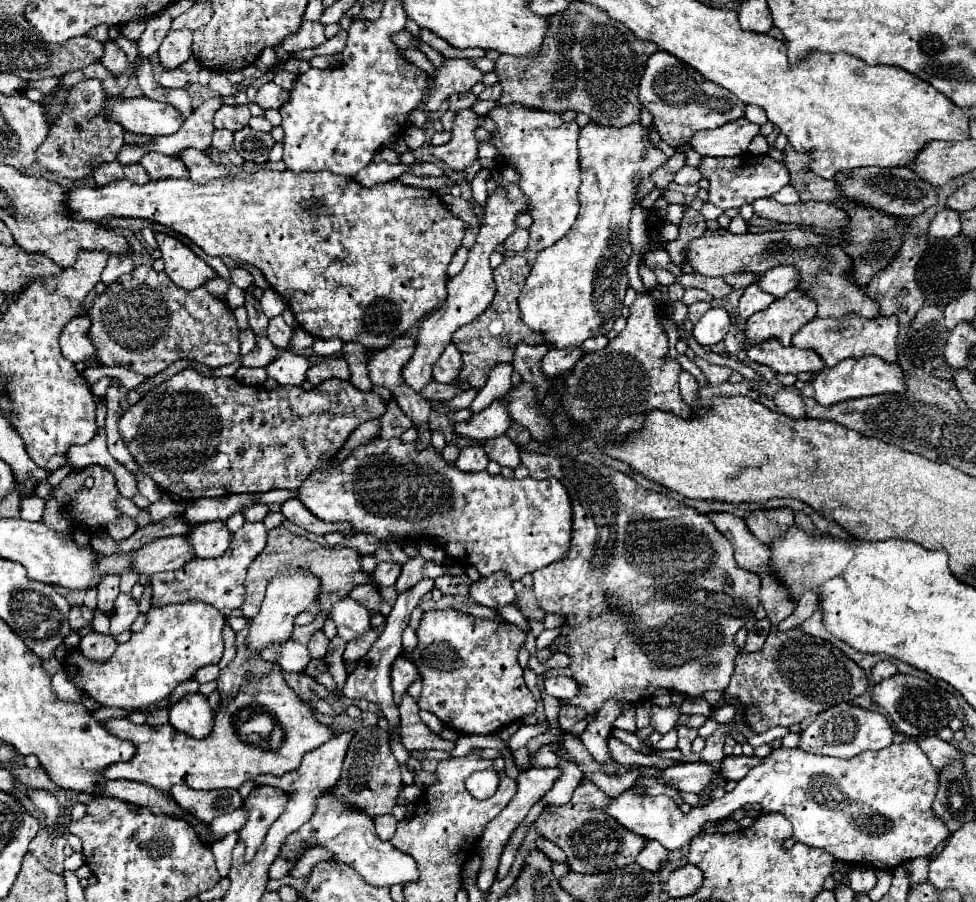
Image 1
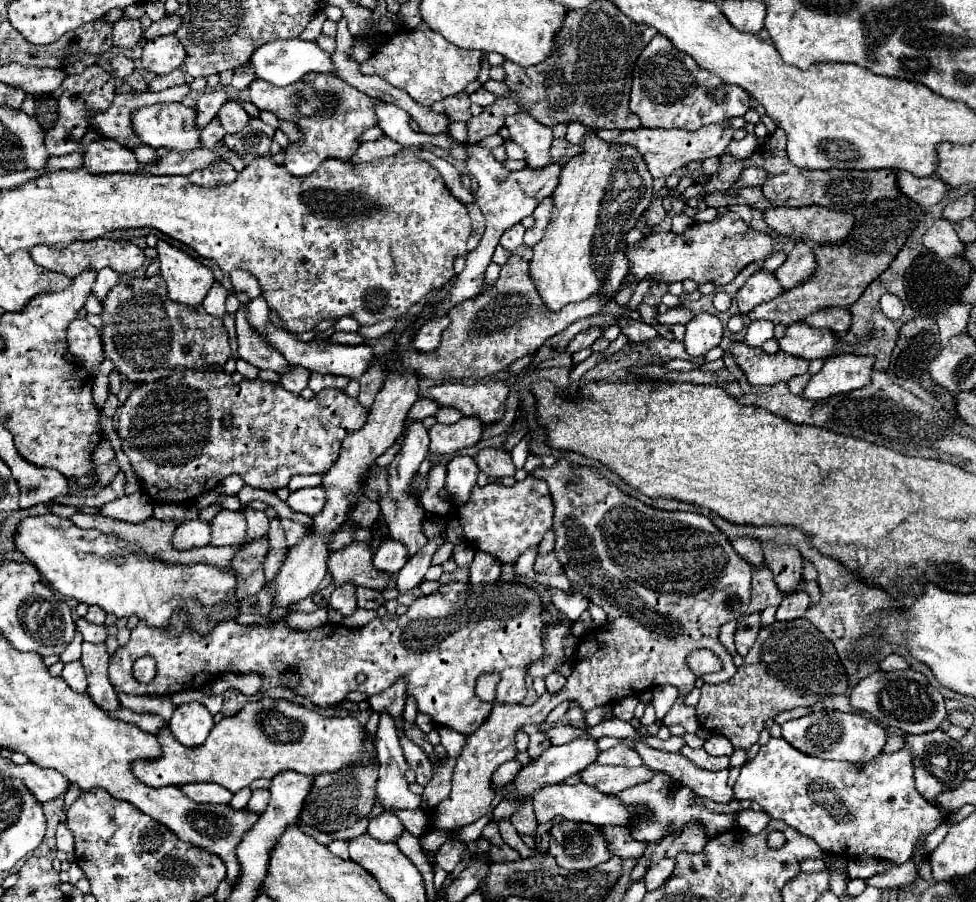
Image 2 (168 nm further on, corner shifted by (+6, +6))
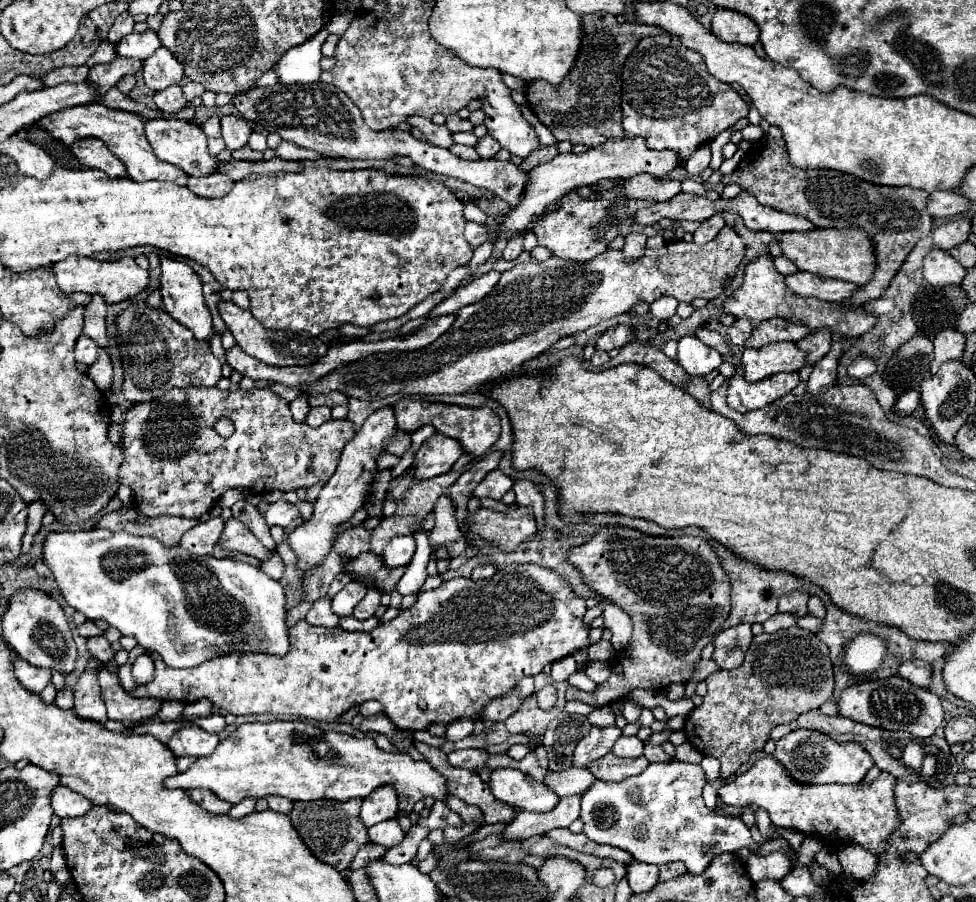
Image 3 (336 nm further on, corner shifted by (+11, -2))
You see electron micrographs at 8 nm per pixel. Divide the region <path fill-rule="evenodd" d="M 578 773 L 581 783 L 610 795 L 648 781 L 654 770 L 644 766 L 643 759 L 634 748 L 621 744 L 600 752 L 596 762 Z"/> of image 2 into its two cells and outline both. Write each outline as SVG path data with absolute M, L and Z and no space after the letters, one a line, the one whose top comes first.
M622 744L600 752L596 762L598 764L619 765L629 768L638 768L644 765L643 759L634 748Z
M594 762L578 773L581 783L587 784L602 794L610 795L621 792L624 788L642 784L642 781L648 781L653 776L654 770L644 765L638 768L629 768Z

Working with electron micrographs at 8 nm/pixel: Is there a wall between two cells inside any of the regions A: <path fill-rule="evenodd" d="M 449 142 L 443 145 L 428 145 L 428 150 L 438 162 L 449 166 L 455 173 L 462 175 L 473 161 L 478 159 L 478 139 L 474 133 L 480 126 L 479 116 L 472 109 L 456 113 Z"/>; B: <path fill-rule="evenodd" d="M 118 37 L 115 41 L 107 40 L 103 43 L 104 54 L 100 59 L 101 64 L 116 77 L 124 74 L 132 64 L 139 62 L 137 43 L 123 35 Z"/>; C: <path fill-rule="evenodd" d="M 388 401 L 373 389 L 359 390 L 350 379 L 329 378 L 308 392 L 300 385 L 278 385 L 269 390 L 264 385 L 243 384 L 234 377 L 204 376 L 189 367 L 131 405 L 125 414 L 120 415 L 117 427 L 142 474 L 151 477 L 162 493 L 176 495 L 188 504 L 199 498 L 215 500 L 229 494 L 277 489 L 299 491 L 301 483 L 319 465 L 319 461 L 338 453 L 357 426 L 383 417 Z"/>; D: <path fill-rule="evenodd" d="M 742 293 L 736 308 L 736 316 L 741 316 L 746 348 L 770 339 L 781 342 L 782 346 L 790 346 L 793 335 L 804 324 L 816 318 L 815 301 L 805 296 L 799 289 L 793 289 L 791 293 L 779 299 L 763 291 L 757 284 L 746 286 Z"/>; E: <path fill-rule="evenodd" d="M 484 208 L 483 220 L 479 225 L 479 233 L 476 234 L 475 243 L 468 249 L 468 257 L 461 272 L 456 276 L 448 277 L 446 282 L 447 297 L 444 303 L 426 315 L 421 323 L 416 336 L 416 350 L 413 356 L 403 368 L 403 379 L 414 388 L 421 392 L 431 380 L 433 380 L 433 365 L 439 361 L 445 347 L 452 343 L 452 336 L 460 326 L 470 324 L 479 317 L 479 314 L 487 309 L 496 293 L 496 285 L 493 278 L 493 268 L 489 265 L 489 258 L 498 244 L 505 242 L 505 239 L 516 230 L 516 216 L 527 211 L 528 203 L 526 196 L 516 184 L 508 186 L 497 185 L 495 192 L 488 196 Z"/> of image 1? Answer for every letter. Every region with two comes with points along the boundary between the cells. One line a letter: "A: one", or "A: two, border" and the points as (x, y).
A: one
B: two, border (115, 41), (114, 43), (131, 64)
C: one
D: two, border (776, 299), (764, 309), (753, 313), (742, 322)
E: one

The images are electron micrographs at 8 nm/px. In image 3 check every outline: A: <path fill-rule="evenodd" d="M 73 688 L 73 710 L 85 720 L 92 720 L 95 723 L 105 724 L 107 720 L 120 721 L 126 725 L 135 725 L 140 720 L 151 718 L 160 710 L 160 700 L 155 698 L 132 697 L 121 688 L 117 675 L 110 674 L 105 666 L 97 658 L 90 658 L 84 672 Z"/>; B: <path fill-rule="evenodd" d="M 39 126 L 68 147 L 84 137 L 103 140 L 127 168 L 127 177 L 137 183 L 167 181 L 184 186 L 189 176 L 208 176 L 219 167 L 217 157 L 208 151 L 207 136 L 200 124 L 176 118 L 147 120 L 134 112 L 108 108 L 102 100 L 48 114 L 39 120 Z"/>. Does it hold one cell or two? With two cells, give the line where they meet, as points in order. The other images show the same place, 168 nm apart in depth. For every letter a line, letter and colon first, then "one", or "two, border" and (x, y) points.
A: two, border (101, 664), (98, 682), (108, 719)
B: two, border (145, 119), (143, 123), (144, 136), (154, 154), (158, 158), (179, 167), (188, 176)

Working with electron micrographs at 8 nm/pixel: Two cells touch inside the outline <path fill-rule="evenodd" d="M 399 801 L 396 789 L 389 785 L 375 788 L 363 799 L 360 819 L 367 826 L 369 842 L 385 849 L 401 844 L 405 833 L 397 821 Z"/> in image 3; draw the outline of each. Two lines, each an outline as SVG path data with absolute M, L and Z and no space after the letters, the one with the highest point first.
M389 785L375 788L375 791L363 799L360 809L360 819L367 828L384 820L396 819L398 814L399 801L396 789Z
M395 818L374 824L371 828L367 828L369 842L373 842L374 845L383 846L385 849L396 847L397 844L401 844L405 836L400 827Z

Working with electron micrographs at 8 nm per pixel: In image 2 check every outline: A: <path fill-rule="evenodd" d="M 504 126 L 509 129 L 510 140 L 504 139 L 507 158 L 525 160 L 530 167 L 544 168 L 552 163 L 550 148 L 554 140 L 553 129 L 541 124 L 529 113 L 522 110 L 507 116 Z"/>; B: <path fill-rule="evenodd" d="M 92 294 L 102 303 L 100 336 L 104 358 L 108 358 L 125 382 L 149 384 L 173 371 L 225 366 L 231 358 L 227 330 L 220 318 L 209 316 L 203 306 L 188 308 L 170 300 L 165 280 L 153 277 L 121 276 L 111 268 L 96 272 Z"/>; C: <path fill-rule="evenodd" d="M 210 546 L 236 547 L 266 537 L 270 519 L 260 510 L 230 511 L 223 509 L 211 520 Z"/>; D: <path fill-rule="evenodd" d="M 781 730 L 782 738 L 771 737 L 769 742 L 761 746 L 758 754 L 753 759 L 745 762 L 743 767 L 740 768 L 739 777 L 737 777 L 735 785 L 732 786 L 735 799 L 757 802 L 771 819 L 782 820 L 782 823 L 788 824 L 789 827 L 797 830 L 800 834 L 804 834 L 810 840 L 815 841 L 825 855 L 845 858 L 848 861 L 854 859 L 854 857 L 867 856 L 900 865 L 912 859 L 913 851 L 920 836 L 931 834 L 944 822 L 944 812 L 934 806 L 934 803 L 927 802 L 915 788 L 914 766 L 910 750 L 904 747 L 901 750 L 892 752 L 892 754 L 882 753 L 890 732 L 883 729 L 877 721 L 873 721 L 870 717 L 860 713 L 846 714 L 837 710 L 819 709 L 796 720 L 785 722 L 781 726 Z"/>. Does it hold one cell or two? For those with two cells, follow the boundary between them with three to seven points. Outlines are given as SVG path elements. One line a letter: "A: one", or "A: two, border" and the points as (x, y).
A: two, border (510, 139), (524, 151), (525, 159)
B: two, border (121, 276), (108, 292), (103, 303)
C: two, border (242, 510), (246, 523), (244, 543)
D: two, border (782, 738), (798, 751), (808, 755), (842, 760), (856, 766), (862, 766), (881, 753)

